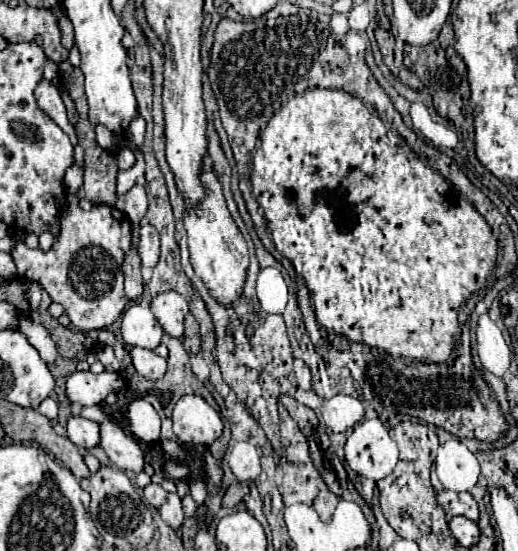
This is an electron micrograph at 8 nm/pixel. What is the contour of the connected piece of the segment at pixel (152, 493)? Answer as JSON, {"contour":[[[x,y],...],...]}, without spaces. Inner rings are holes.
{"contour":[[[150,483],[150,485],[146,485],[144,489],[144,497],[148,499],[148,503],[152,505],[152,507],[160,507],[162,505],[162,501],[166,499],[166,491],[160,487],[160,485],[156,485],[156,483]]]}

